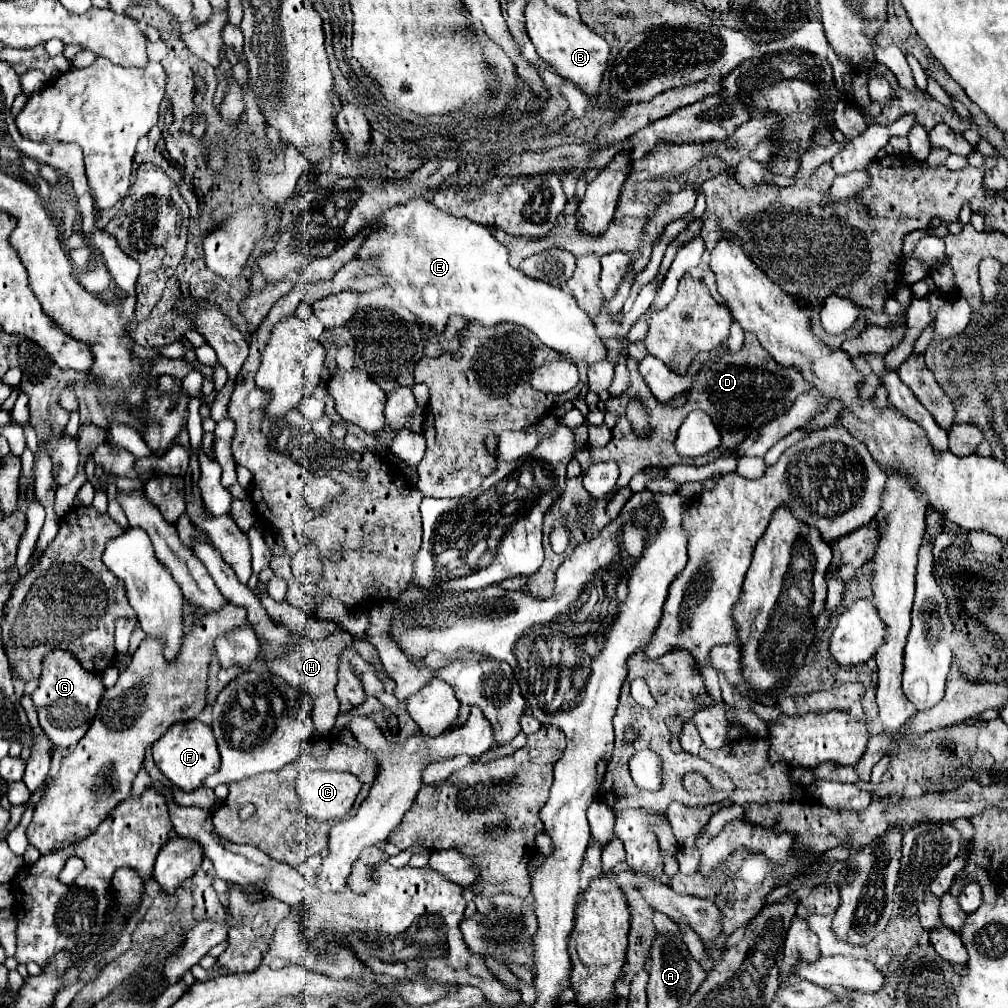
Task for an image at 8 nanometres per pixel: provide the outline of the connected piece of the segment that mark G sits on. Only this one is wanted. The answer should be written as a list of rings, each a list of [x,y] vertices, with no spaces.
[[[56,649],[56,653],[48,653],[40,677],[38,721],[56,747],[62,749],[74,747],[86,735],[86,731],[94,721],[102,693],[104,693],[104,685],[100,675],[84,671],[70,653],[60,653],[60,649]]]

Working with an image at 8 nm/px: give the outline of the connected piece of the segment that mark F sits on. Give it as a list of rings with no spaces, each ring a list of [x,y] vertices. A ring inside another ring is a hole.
[[[186,721],[172,725],[152,747],[152,757],[156,767],[182,791],[194,791],[202,785],[202,779],[220,769],[220,755],[216,747],[216,737],[208,725],[202,721]]]

